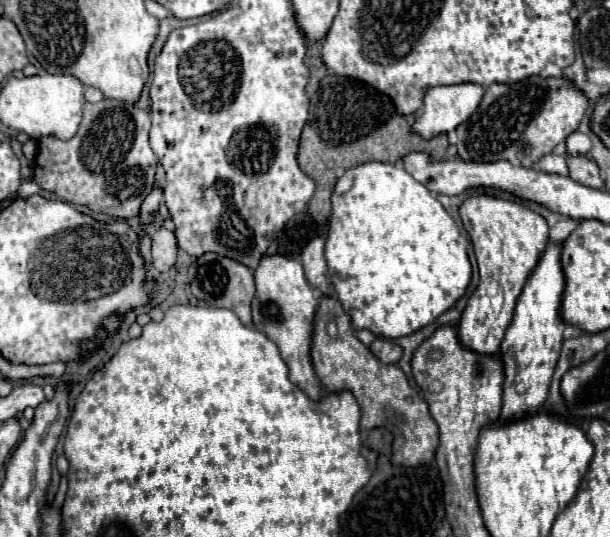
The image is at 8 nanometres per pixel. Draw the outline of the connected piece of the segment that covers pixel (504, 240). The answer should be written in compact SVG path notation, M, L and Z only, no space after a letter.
M492 195L468 197L460 207L460 217L474 245L480 283L468 299L458 323L458 339L470 351L480 355L496 355L504 339L504 331L512 321L516 299L520 297L530 273L548 245L548 225L544 217L528 207Z

